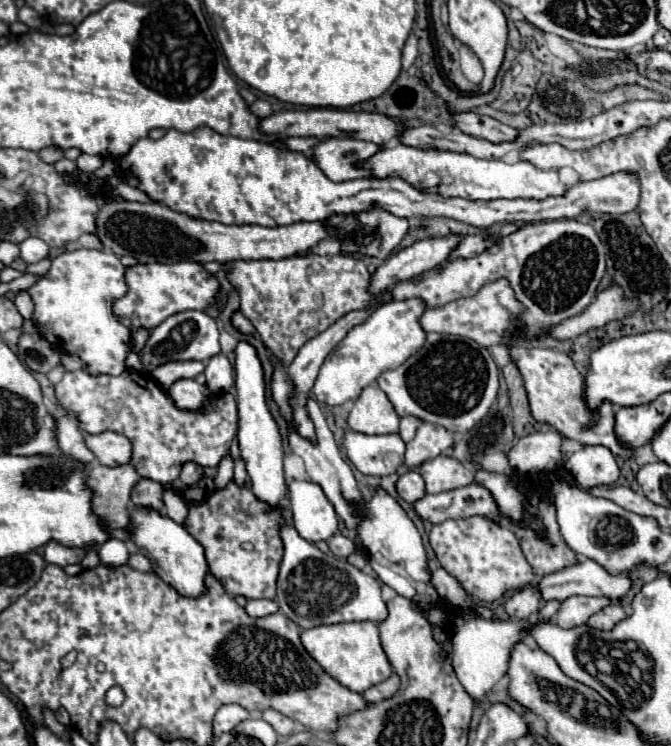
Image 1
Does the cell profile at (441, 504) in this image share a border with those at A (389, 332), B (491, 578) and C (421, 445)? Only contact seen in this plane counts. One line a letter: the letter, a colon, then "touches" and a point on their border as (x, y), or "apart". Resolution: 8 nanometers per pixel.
A: apart
B: touches (465, 518)
C: apart

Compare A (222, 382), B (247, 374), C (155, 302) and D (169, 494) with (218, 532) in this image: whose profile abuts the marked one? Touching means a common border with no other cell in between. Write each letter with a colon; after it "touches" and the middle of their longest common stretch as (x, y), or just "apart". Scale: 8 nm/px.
A: apart
B: touches (261, 499)
C: apart
D: touches (187, 513)

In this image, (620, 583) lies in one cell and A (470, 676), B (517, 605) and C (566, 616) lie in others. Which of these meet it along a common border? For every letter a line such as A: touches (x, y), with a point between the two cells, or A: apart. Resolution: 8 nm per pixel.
A: touches (552, 599)
B: touches (538, 591)
C: touches (590, 596)

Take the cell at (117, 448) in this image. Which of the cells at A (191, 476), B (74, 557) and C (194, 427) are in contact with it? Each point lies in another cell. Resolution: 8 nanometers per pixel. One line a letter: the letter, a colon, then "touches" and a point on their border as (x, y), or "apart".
A: apart
B: apart
C: touches (117, 433)

